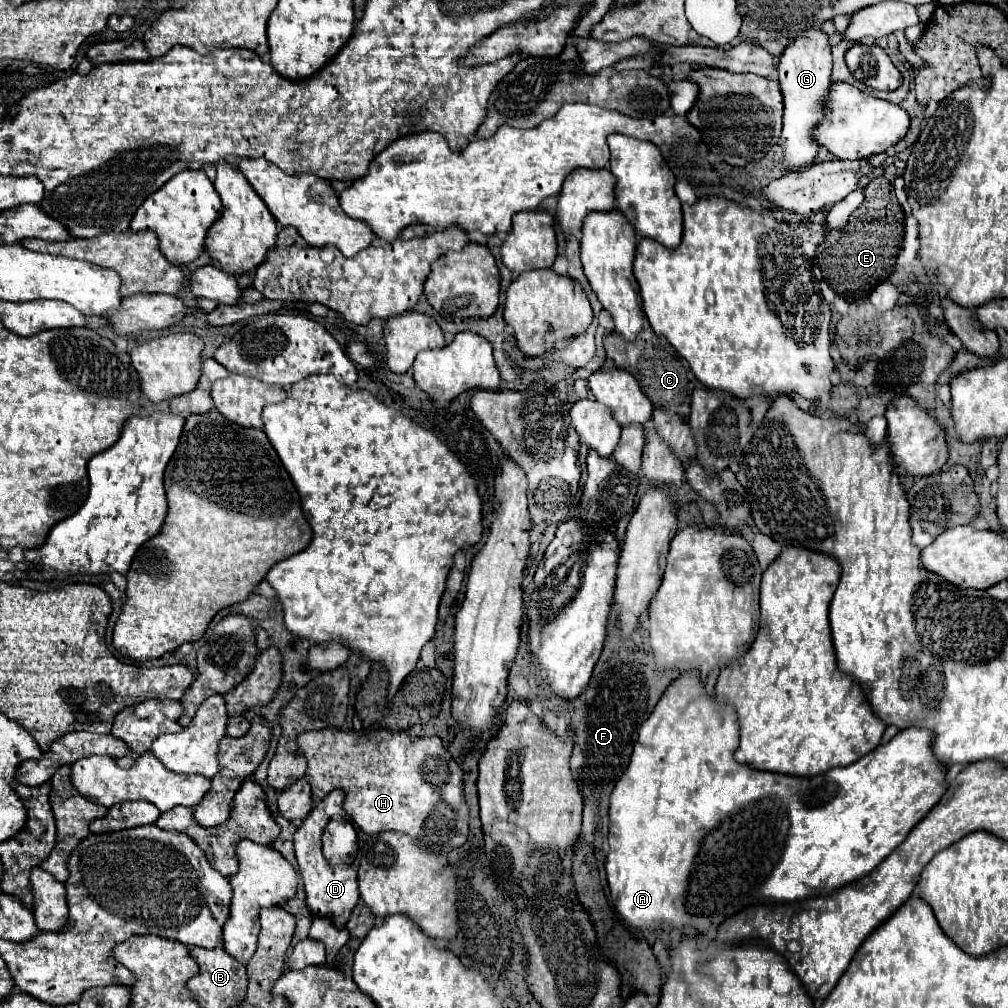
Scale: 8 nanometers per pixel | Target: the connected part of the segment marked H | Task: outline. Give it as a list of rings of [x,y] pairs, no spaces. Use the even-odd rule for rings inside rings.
[[[324,728],[324,730],[302,732],[298,736],[298,748],[308,762],[306,778],[310,780],[312,786],[312,798],[318,802],[336,788],[344,790],[346,792],[344,810],[354,822],[354,826],[360,828],[362,832],[366,834],[402,832],[434,854],[448,852],[466,842],[468,806],[464,802],[464,792],[462,792],[462,770],[446,752],[438,736],[412,740],[408,732],[392,734],[388,730],[372,728],[370,732],[362,732],[360,736],[358,732]]]

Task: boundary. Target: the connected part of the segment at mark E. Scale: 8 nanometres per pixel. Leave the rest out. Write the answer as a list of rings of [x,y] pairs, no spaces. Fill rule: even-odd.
[[[886,166],[884,174],[870,182],[864,190],[864,204],[850,216],[848,224],[840,230],[824,230],[822,246],[816,250],[818,266],[830,288],[844,300],[854,302],[868,298],[870,292],[884,280],[896,266],[900,244],[904,238],[904,212],[894,194],[896,168]]]

